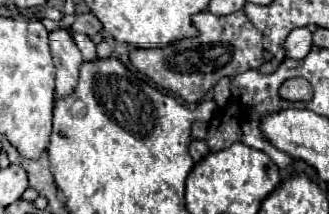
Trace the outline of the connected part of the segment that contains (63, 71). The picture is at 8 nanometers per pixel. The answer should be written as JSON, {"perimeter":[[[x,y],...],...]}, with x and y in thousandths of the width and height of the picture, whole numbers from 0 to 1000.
{"perimeter":[[[191,131],[149,150],[149,215],[167,290],[167,439],[179,458],[198,458],[222,430],[240,355],[240,308],[252,290],[240,224],[216,187],[210,150]]]}

